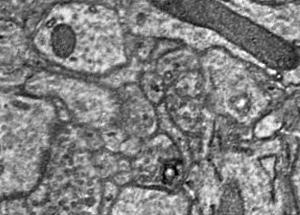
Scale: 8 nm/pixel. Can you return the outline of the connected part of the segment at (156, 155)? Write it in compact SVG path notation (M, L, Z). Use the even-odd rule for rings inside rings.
M163 132L144 140L141 151L131 160L133 183L141 187L176 191L187 176L179 149ZM168 167L174 170L175 175L167 182L164 173Z

